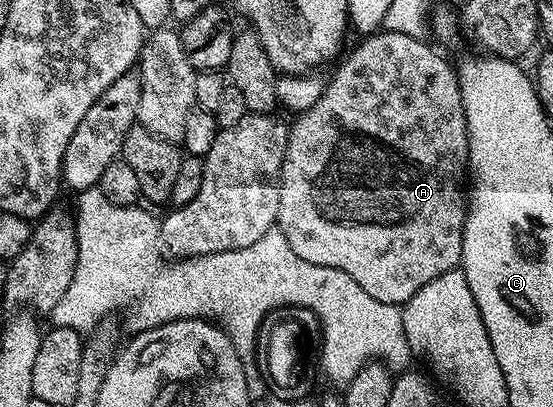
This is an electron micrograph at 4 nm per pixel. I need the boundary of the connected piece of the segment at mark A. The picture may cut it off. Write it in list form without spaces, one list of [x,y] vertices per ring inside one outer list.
[[[378,31],[376,33],[370,33],[364,39],[361,39],[361,42],[359,42],[349,54],[346,52],[344,56],[340,58],[340,61],[342,60],[341,66],[334,71],[333,78],[328,78],[328,80],[325,81],[325,89],[319,95],[319,99],[307,112],[300,114],[300,116],[294,120],[297,122],[292,122],[292,124],[288,126],[289,142],[286,145],[285,158],[282,163],[281,180],[278,183],[279,205],[275,225],[276,228],[281,230],[281,234],[287,239],[287,243],[291,243],[291,251],[295,251],[295,255],[299,255],[299,259],[307,259],[307,263],[319,263],[319,267],[335,267],[339,271],[351,275],[351,279],[355,279],[355,283],[359,283],[359,287],[363,287],[363,291],[367,291],[367,295],[371,295],[371,299],[379,299],[379,303],[391,303],[398,307],[404,306],[405,302],[411,299],[411,295],[415,295],[415,291],[419,291],[419,287],[427,287],[427,283],[431,283],[431,279],[439,279],[439,275],[458,268],[461,264],[461,252],[463,251],[463,227],[465,226],[465,211],[467,208],[467,166],[469,163],[467,119],[465,118],[465,108],[463,107],[463,99],[461,98],[461,88],[457,82],[456,68],[454,68],[452,64],[449,66],[427,42],[428,40],[420,37]]]

